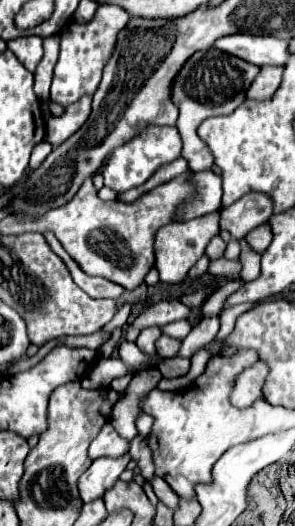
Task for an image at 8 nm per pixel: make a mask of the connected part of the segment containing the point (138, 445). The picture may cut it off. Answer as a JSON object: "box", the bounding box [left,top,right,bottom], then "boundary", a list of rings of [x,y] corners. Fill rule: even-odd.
{"box":[129,434,155,480],"boundary":[[[137,434],[137,438],[131,440],[131,452],[129,454],[139,464],[143,478],[147,478],[147,480],[155,478],[155,464],[153,464],[153,458],[151,458],[151,450],[147,446],[147,436]]]}

